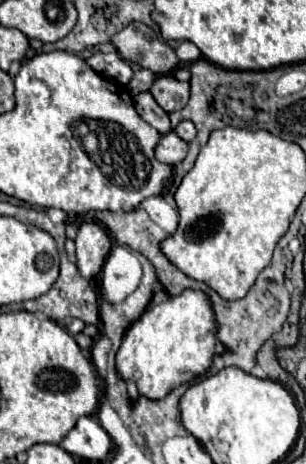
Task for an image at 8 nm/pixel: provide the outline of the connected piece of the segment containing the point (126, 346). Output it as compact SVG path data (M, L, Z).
M184 291L178 297L146 309L124 333L116 353L116 371L128 381L136 379L138 393L158 401L166 397L182 379L196 379L212 365L216 345L216 323L210 301L202 291Z

